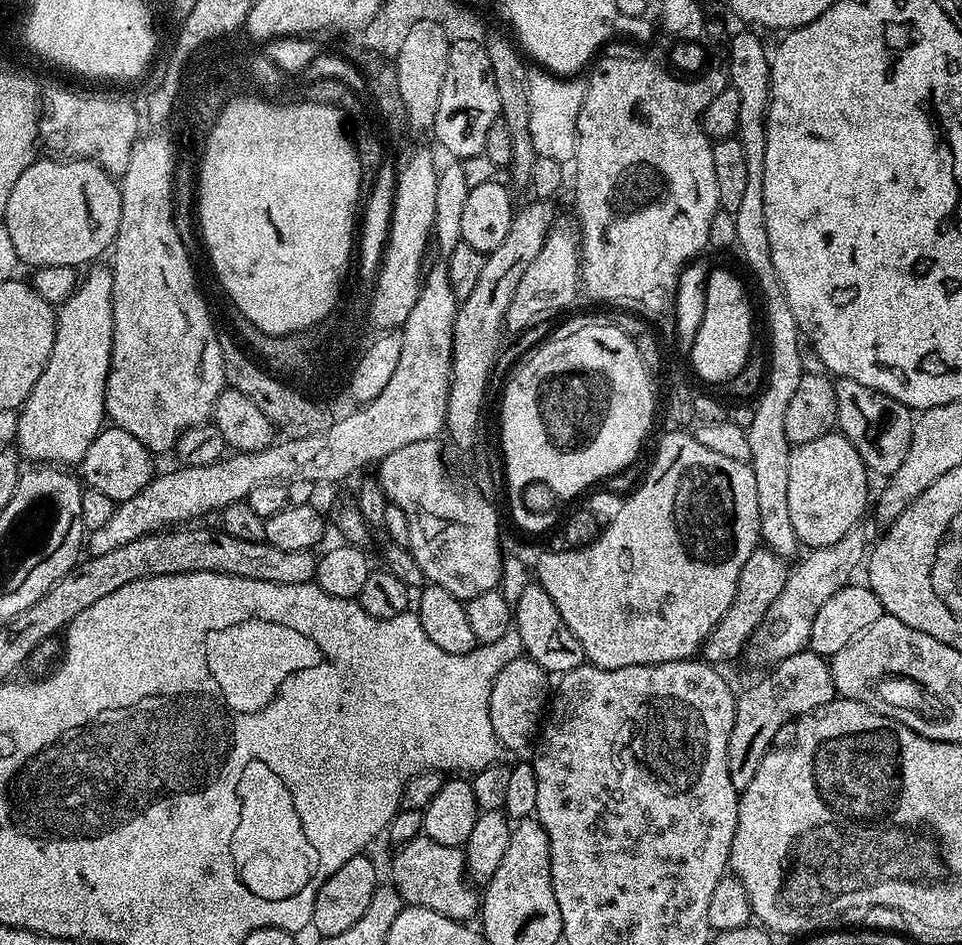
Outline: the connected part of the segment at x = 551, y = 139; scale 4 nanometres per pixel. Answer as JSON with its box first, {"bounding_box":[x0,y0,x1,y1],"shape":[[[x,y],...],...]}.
{"bounding_box":[528,70,584,162],"shape":[[[532,70],[528,73],[530,86],[530,138],[537,156],[572,162],[576,158],[576,127],[578,110],[584,101],[583,79],[569,78],[547,70]]]}

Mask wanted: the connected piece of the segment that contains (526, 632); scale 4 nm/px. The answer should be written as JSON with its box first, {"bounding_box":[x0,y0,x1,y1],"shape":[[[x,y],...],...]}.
{"bounding_box":[514,582,586,674],"shape":[[[529,582],[526,590],[522,590],[522,594],[514,601],[514,627],[522,638],[524,656],[545,672],[563,674],[585,663],[586,657],[578,638],[574,638],[570,626],[562,622],[562,614],[558,614],[554,598],[550,598],[540,584]]]}

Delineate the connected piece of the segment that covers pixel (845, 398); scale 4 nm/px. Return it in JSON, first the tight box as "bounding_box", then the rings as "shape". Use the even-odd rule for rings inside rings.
{"bounding_box":[835,378,913,478],"shape":[[[840,378],[835,381],[835,386],[836,422],[840,435],[851,442],[854,450],[858,450],[869,473],[876,475],[877,472],[881,478],[892,476],[906,459],[906,450],[910,450],[913,409],[870,386],[862,386],[862,382]]]}

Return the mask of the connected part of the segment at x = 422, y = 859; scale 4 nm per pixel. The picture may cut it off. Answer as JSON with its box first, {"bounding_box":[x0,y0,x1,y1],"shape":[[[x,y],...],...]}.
{"bounding_box":[390,834,478,922],"shape":[[[421,834],[399,845],[397,852],[400,853],[392,860],[390,883],[393,888],[398,890],[398,894],[404,899],[405,905],[434,910],[438,914],[446,914],[446,918],[461,922],[471,921],[471,916],[473,919],[477,915],[478,892],[468,878],[466,861],[461,849],[451,848],[450,846],[438,846],[438,842],[434,842],[429,836]]]}

